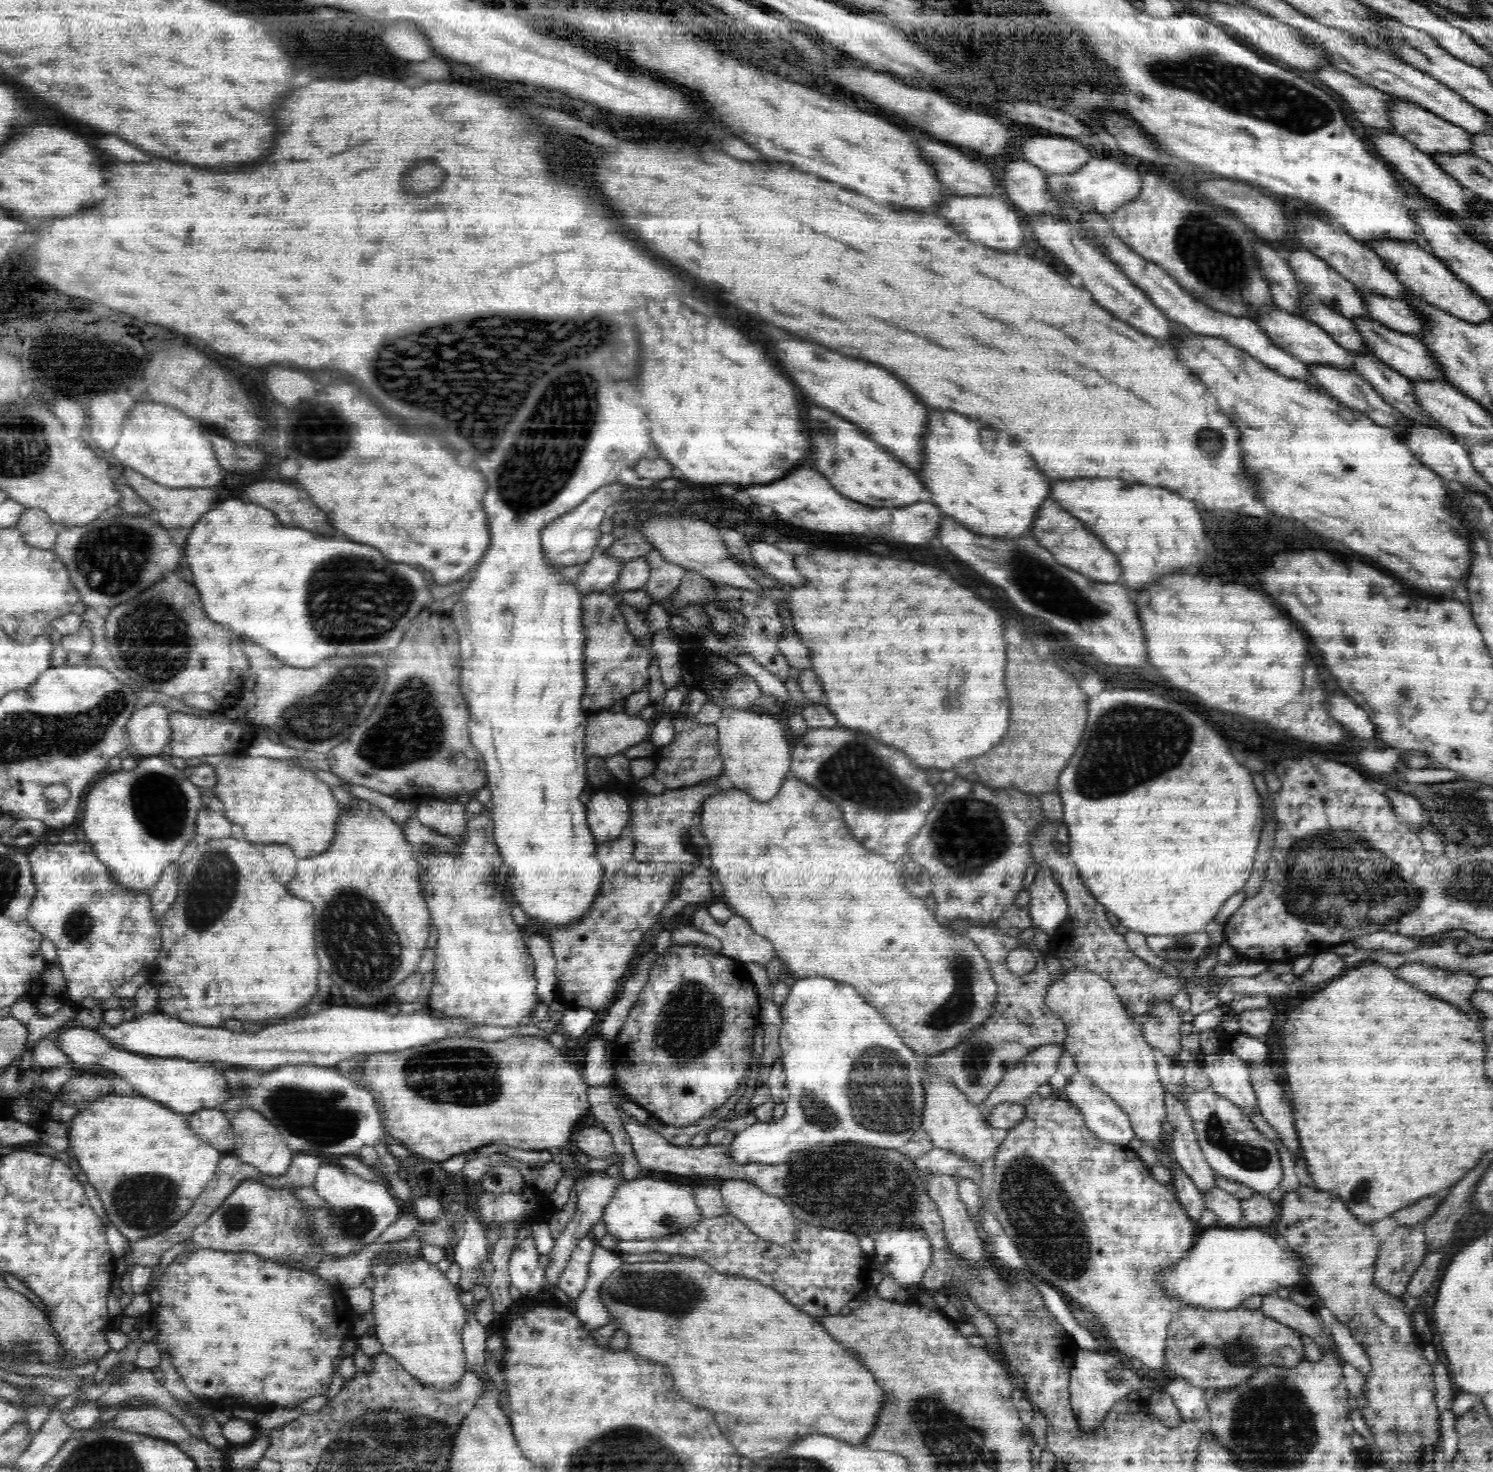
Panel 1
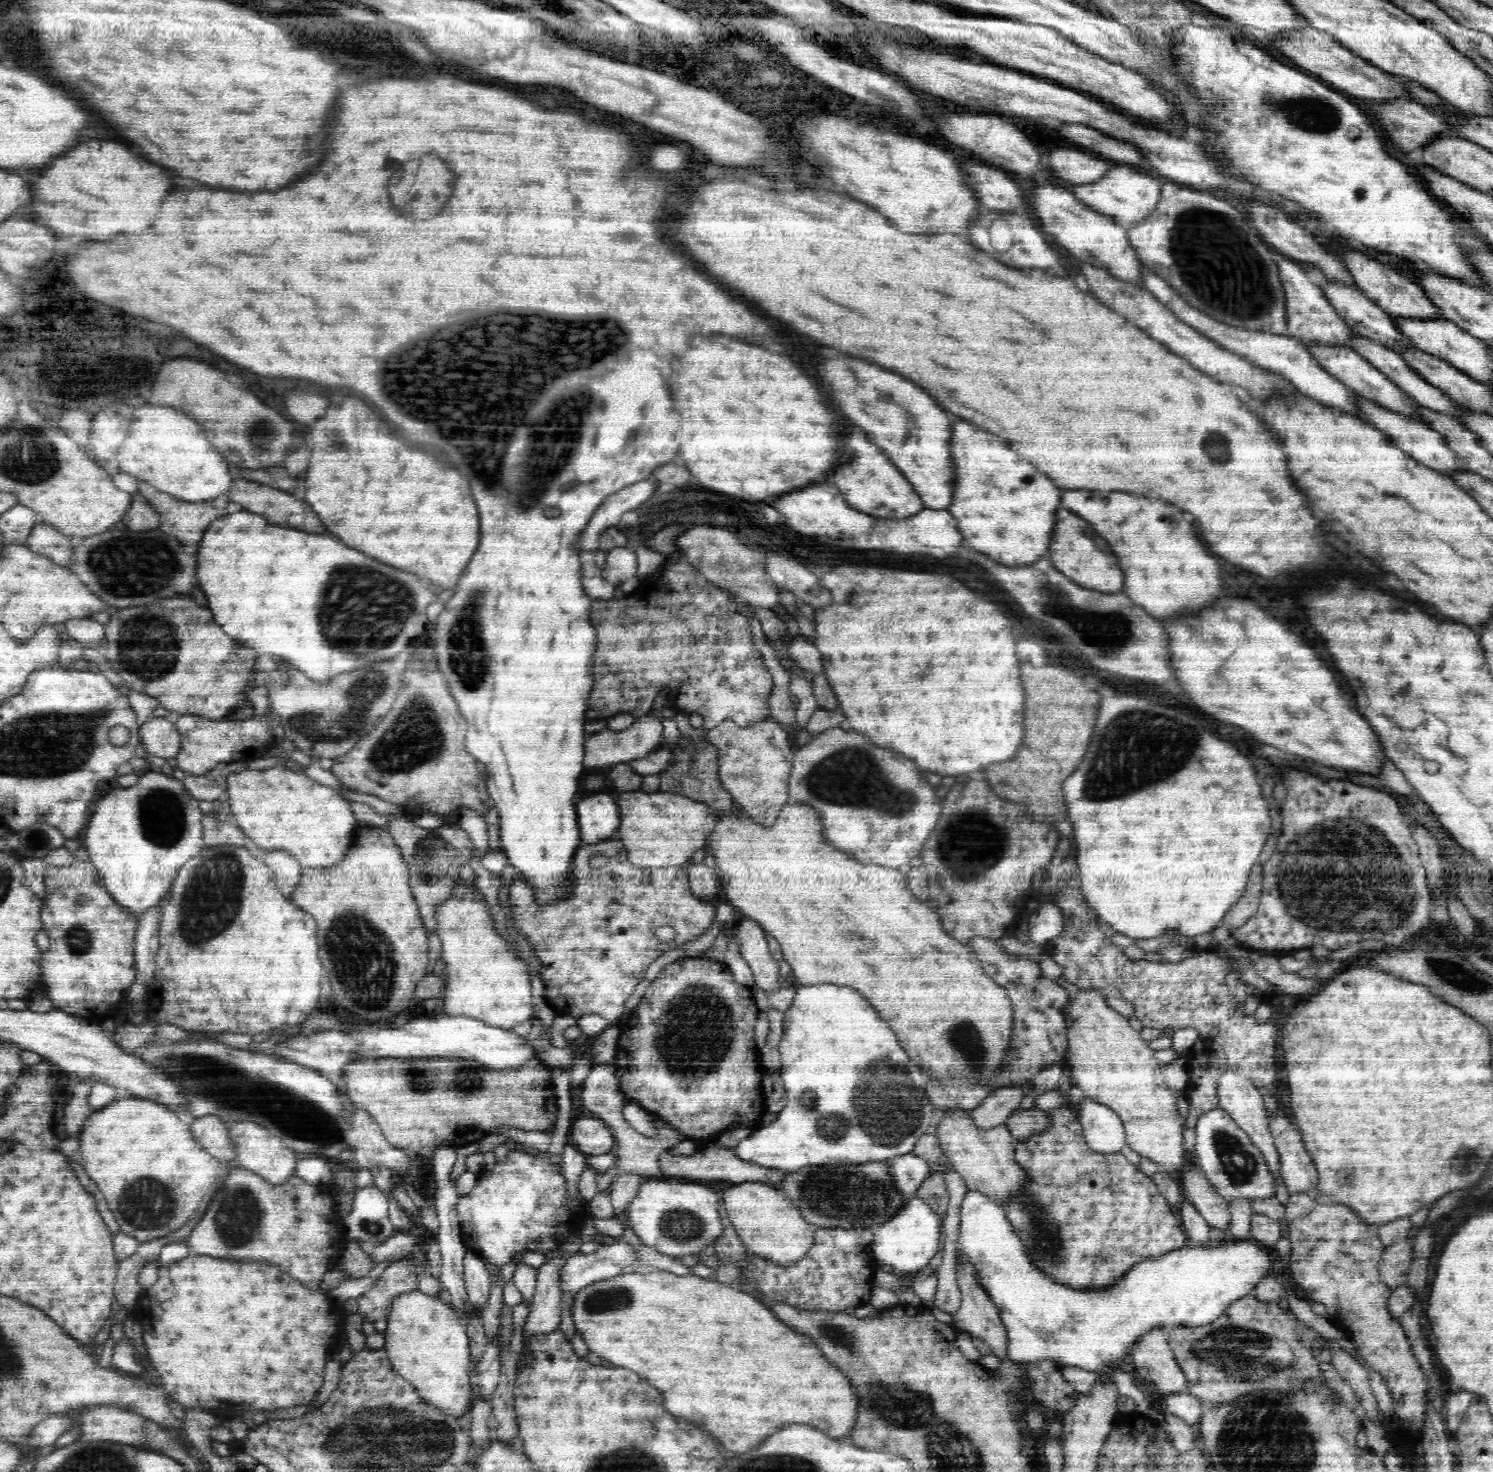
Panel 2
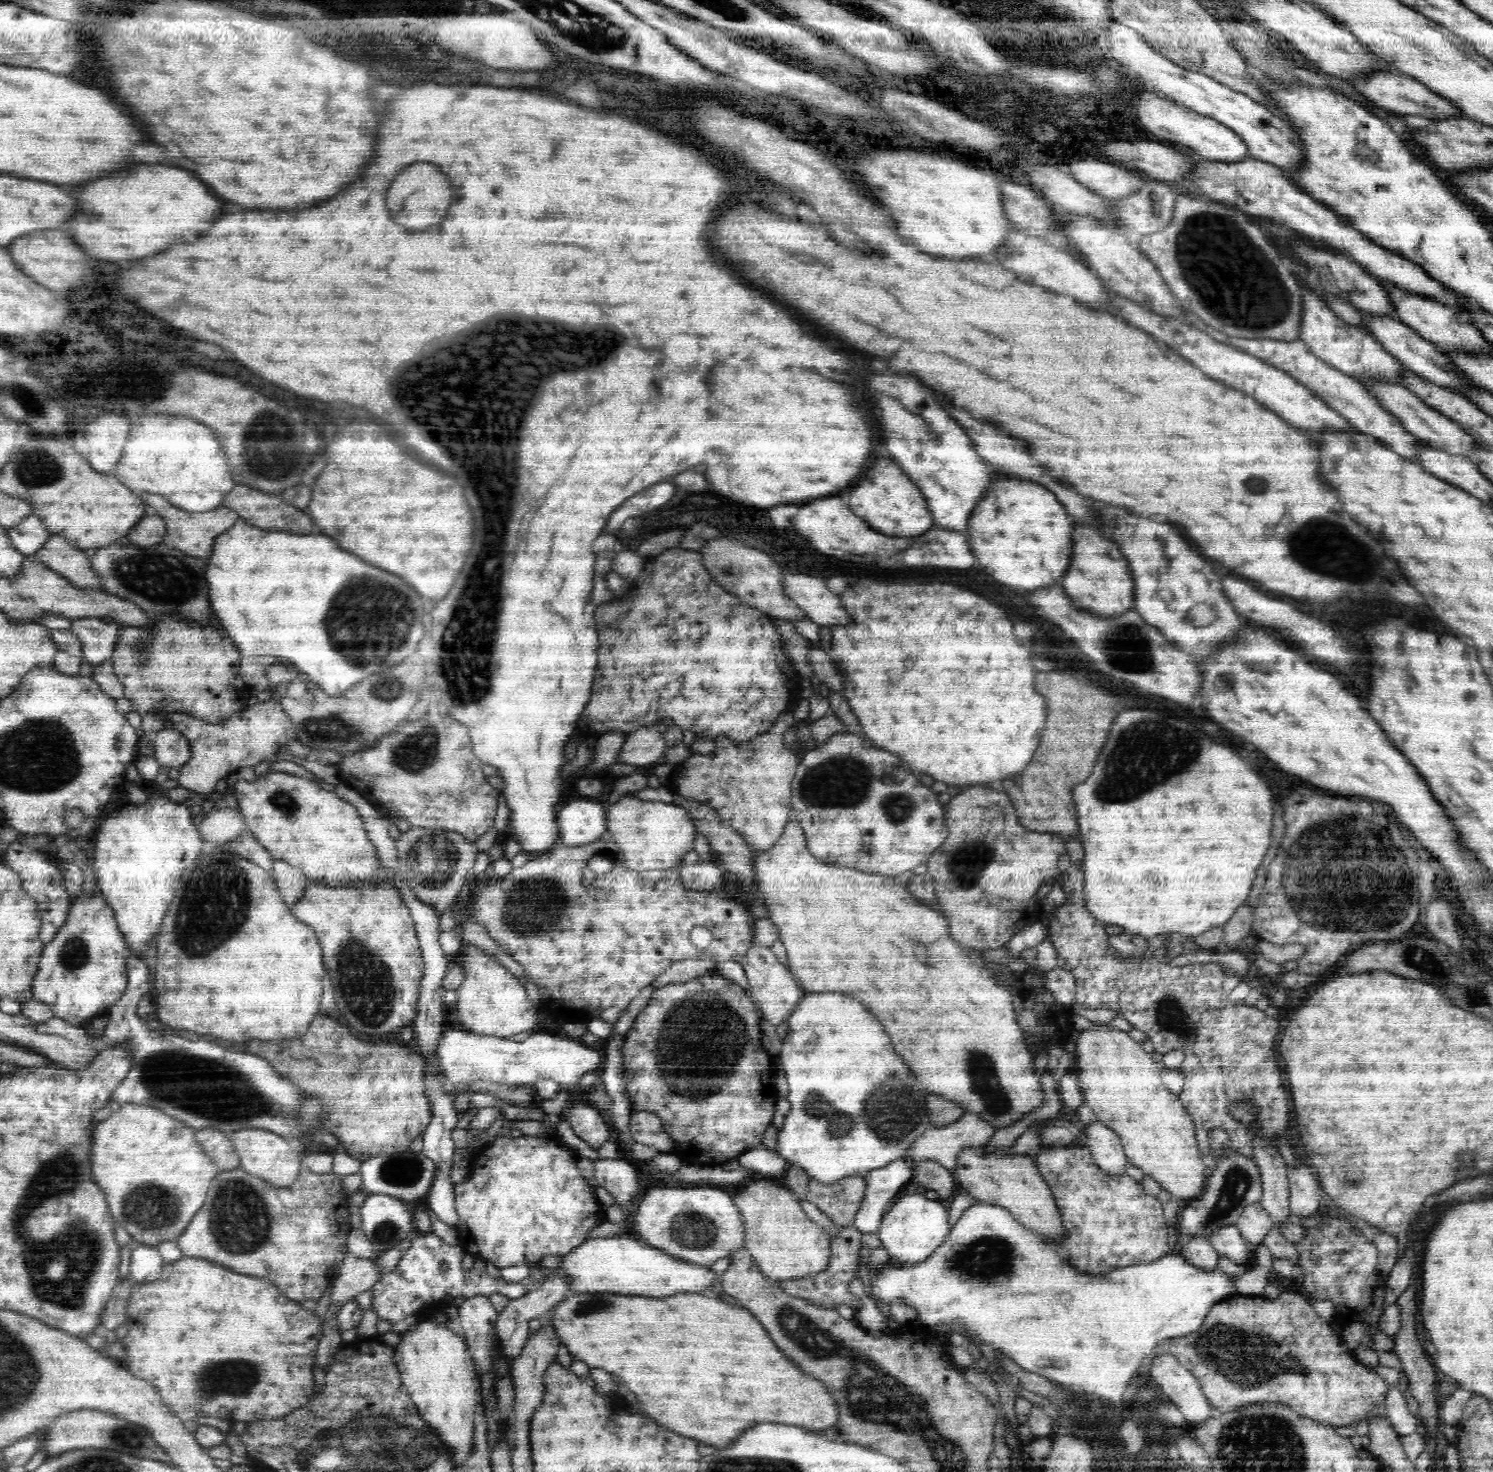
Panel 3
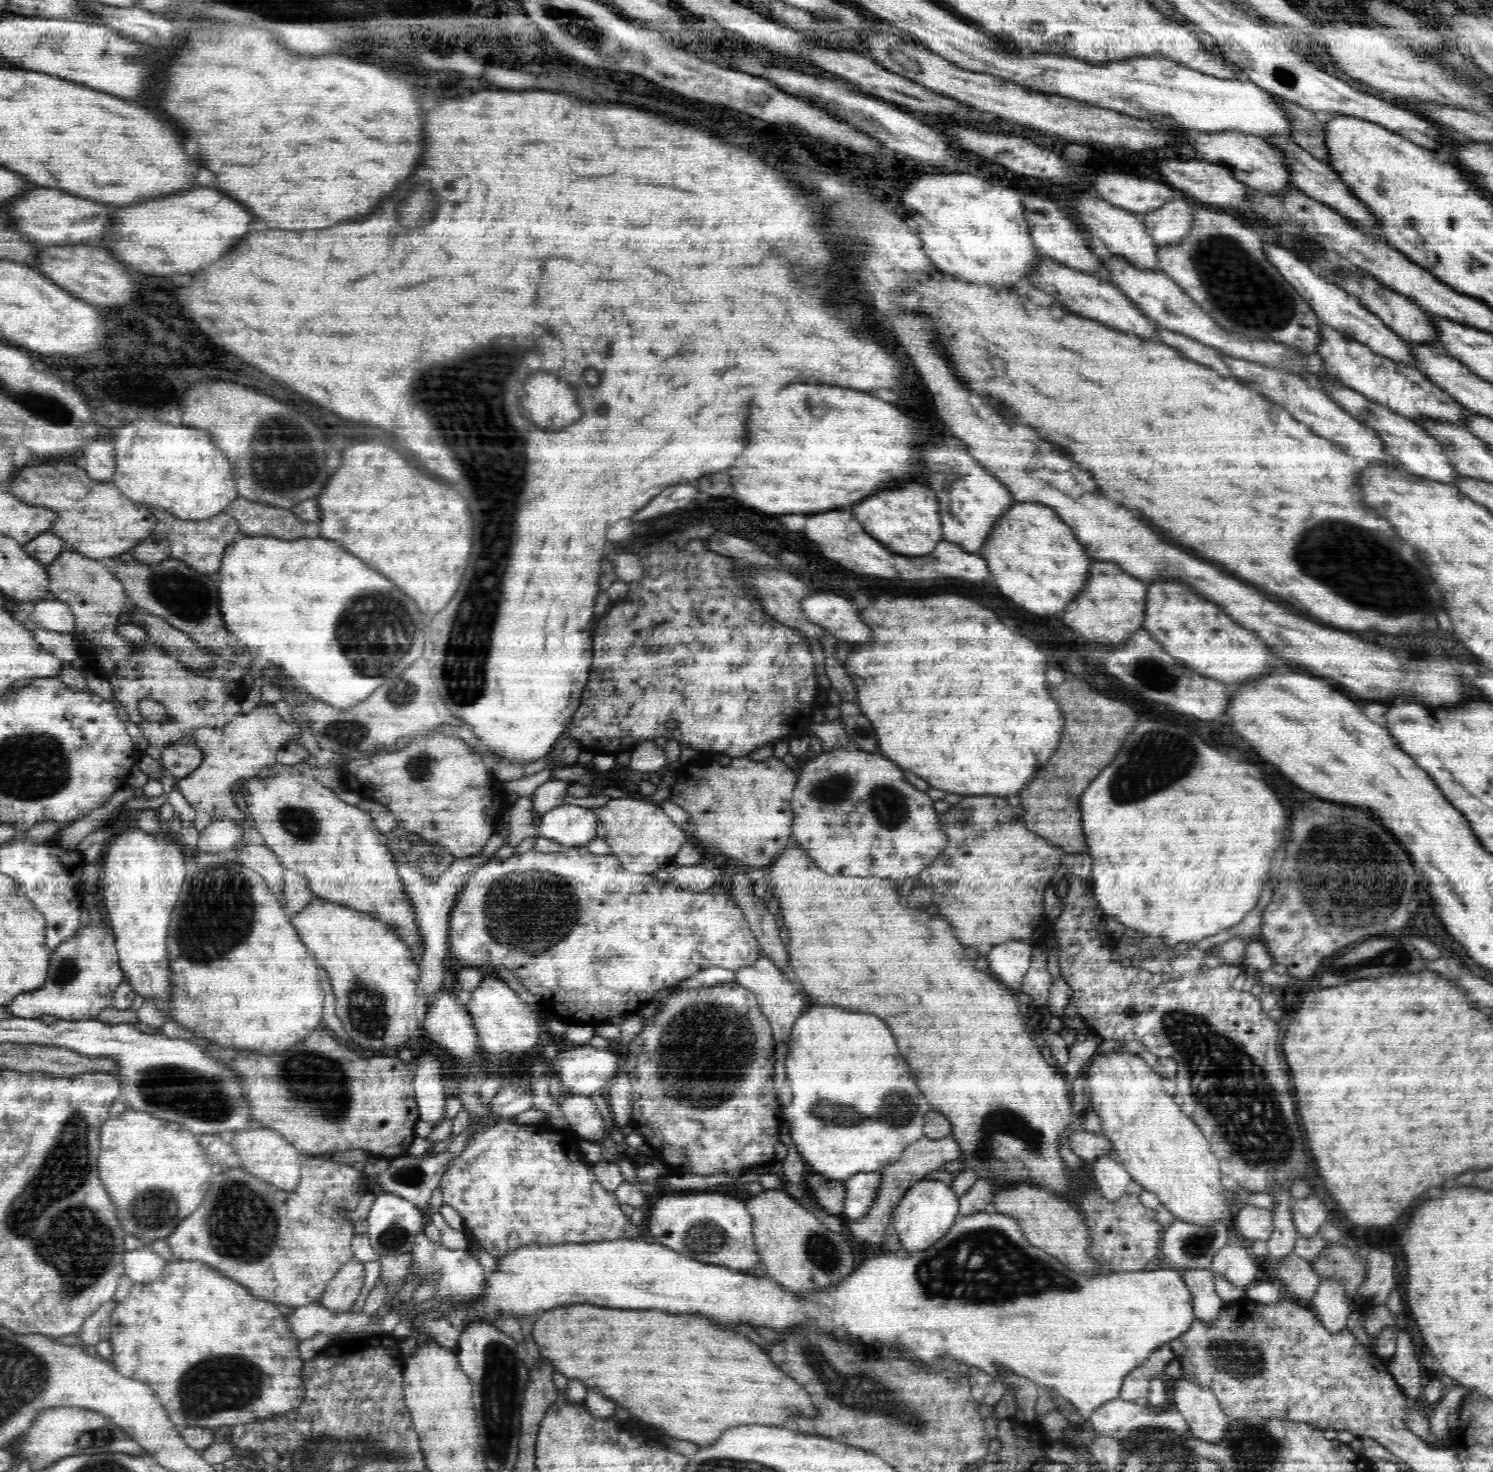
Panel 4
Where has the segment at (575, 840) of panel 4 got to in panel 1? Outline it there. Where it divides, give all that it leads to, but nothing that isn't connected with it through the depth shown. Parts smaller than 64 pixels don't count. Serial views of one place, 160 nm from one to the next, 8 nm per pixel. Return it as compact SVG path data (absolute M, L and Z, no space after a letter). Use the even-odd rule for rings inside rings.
M597 791L586 805L586 818L595 843L617 839L622 828L629 824L630 804L619 792Z

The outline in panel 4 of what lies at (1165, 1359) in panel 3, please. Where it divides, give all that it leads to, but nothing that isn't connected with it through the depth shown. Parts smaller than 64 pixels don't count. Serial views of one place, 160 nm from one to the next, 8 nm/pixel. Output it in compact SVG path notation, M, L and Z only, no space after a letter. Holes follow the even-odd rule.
M1187 1378L1176 1380L1174 1403L1186 1419L1191 1435L1212 1444L1221 1444L1230 1420L1212 1391L1200 1388Z

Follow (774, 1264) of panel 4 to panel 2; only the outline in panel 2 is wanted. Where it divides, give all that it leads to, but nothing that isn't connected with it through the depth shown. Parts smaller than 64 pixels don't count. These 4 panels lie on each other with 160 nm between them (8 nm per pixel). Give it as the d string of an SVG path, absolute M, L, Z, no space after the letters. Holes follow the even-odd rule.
M736 1183L721 1192L723 1216L728 1218L736 1230L736 1234L749 1252L753 1252L764 1260L769 1260L778 1266L788 1266L794 1262L800 1262L810 1248L814 1246L814 1228L798 1211L798 1207L792 1204L788 1195L766 1183Z

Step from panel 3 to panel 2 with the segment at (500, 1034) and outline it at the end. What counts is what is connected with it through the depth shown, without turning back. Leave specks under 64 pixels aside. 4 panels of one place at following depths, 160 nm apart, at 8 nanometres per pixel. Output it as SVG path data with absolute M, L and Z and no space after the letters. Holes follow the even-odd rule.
M456 882L453 896L436 910L437 934L445 963L445 986L440 995L438 1012L452 1016L464 1015L483 1024L514 1029L534 1018L530 971L524 960L512 952L495 929L490 907L476 888Z

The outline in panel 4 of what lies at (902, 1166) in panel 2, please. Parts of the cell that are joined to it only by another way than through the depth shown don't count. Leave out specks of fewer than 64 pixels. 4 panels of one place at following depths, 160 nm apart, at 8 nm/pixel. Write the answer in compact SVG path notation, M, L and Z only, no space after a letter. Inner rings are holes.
M864 1172L843 1180L845 1182L843 1219L861 1219L868 1212L877 1197L876 1191L880 1179L880 1172Z

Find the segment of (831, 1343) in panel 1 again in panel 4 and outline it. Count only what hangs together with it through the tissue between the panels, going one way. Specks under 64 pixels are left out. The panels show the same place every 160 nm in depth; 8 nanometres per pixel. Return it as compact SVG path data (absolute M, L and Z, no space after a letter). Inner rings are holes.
M576 1304L576 1306L556 1307L542 1312L527 1326L527 1329L530 1331L532 1340L538 1346L540 1356L544 1360L550 1360L556 1372L564 1374L570 1380L584 1382L590 1392L604 1394L606 1398L614 1400L618 1406L626 1408L630 1414L638 1416L640 1420L644 1420L648 1424L654 1424L654 1426L660 1426L672 1438L690 1440L694 1444L708 1446L708 1444L716 1442L728 1428L734 1428L734 1426L740 1426L740 1424L780 1424L782 1426L782 1422L786 1422L788 1416L792 1416L792 1414L804 1414L804 1416L816 1416L818 1414L818 1409L814 1407L808 1392L804 1391L798 1382L794 1382L784 1372L780 1372L770 1362L770 1356L762 1352L762 1348L758 1348L756 1344L750 1344L748 1340L744 1340L736 1332L718 1330L706 1318L674 1316L674 1314L664 1314L664 1312L658 1312L658 1310L614 1310L614 1308L598 1308L598 1306L590 1306L590 1304Z

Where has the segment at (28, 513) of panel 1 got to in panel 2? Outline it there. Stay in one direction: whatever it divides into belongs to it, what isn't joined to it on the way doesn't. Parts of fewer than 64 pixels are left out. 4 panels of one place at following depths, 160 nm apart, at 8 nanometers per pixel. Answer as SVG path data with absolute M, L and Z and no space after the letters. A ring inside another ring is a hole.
M34 524L26 545L38 555L50 558L54 564L70 567L73 560L73 545L76 540L63 535L52 525Z

